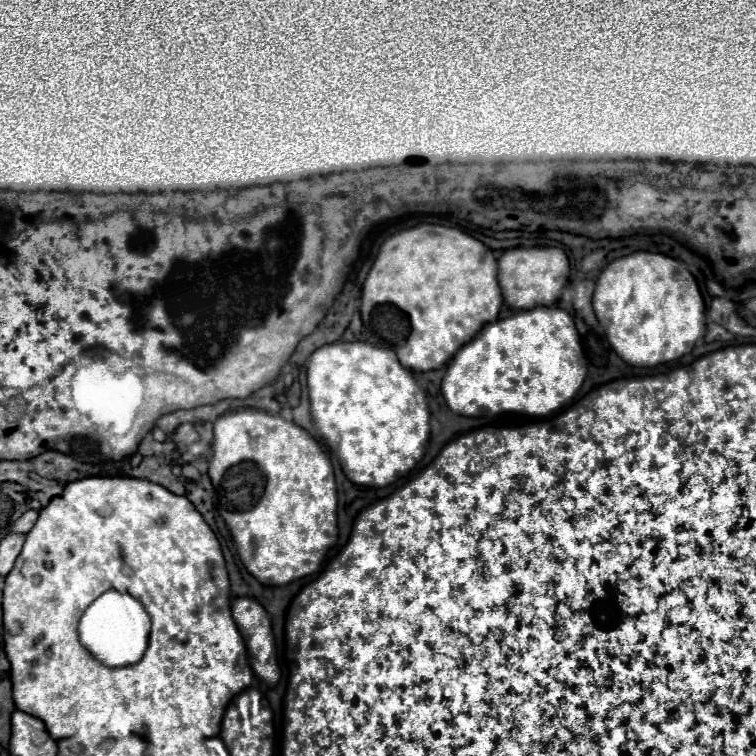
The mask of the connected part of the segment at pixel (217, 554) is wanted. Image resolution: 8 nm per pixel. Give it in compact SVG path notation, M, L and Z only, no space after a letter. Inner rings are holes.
M90 476L76 482L70 482L60 496L54 496L46 508L40 510L40 516L34 524L34 528L26 534L24 548L12 568L12 572L5 577L3 588L3 626L6 628L4 636L4 650L10 662L10 677L14 688L14 712L26 712L30 716L40 718L46 724L46 730L54 740L70 738L78 734L96 734L102 738L118 738L118 720L126 716L136 714L188 714L188 728L196 728L198 732L204 732L204 736L218 736L220 722L224 716L224 710L228 702L244 692L252 684L252 668L248 666L246 646L238 632L238 626L232 620L230 612L230 582L226 572L226 562L220 550L220 544L210 530L210 526L204 522L200 512L192 506L192 502L186 496L172 494L162 484L154 484L150 480L140 478L102 478L102 476ZM106 588L118 588L120 592L130 592L132 596L138 596L142 604L146 604L146 610L150 612L154 620L154 632L150 634L150 648L146 650L146 656L134 666L134 668L102 668L94 656L86 656L82 652L82 646L78 644L78 616L86 610L86 604L94 600L94 596L100 596L106 592Z

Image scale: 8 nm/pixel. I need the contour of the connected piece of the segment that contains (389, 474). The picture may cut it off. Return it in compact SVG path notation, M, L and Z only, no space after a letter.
M334 342L318 348L308 360L308 394L314 424L338 456L350 482L376 488L388 486L420 462L430 436L428 400L412 372L398 362L390 348L366 342Z

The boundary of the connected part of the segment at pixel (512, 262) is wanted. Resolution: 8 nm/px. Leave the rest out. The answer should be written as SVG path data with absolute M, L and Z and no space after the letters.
M510 248L498 258L498 282L504 302L510 308L526 310L534 306L554 306L568 282L570 264L560 248Z

